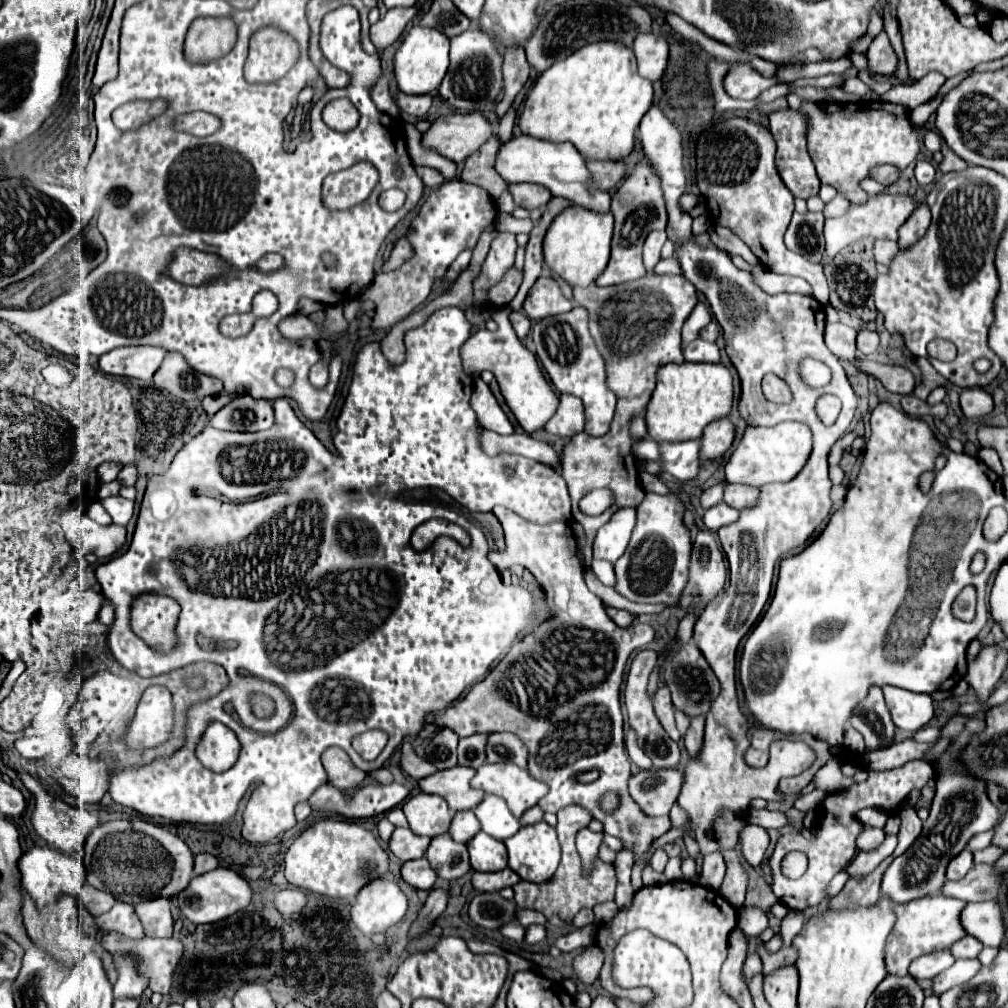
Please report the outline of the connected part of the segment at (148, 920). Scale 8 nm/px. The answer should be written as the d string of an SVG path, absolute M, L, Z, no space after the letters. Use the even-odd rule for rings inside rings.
M153 898L135 904L135 914L143 924L147 938L171 938L173 918L167 898Z

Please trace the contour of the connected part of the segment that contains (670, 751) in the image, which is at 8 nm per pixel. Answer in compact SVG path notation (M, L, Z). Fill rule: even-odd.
M641 650L631 662L631 670L629 670L629 676L627 676L627 682L625 682L627 720L629 720L629 726L633 728L633 732L637 734L639 748L651 758L653 766L655 768L675 768L679 764L679 758L681 758L679 746L677 746L677 742L673 742L667 736L667 732L659 724L659 720L653 712L653 706L651 706L651 700L647 696L647 680L649 680L649 674L651 674L655 662L657 662L657 652L655 650Z

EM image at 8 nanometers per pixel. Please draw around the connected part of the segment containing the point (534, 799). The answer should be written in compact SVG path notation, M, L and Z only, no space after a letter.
M483 764L473 776L471 786L501 796L515 818L521 818L525 810L535 806L547 794L547 784L515 764Z

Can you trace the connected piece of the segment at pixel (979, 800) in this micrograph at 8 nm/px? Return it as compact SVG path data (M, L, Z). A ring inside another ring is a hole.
M947 754L943 756L943 772L937 776L937 792L931 806L931 814L923 824L923 832L913 842L913 846L905 850L901 856L897 856L893 864L887 868L881 882L883 898L891 900L893 904L903 904L939 894L945 882L945 868L951 862L951 858L955 858L967 846L973 834L995 828L995 824L1001 818L999 806L987 798L985 788L987 786L983 784L983 780L975 780L963 770L959 762L955 762Z

